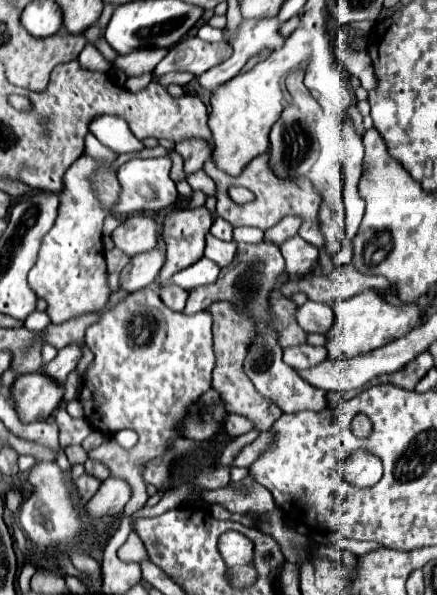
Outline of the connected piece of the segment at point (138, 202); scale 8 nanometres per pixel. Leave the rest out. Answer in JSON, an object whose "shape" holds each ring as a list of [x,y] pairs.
{"shape":[[[155,157],[155,159],[131,159],[119,169],[119,199],[111,207],[115,215],[129,215],[129,213],[143,213],[143,211],[159,211],[177,201],[177,189],[171,179],[171,159]]]}

